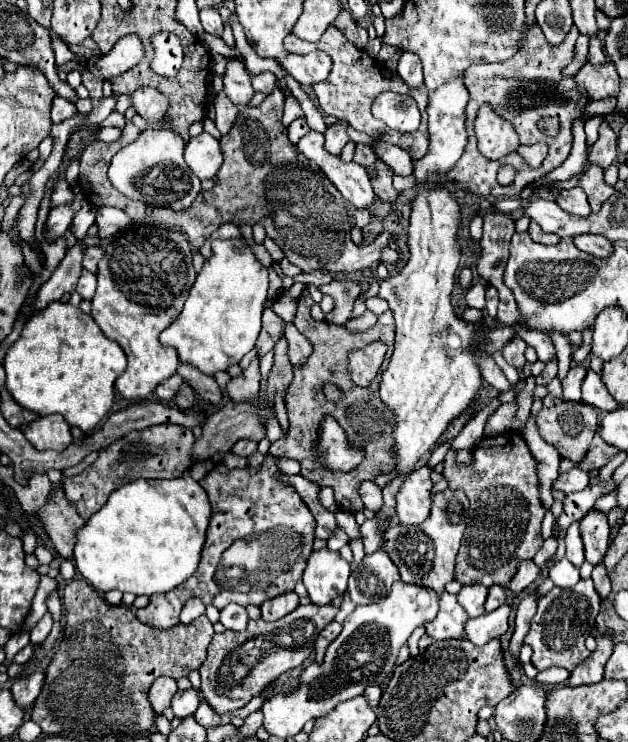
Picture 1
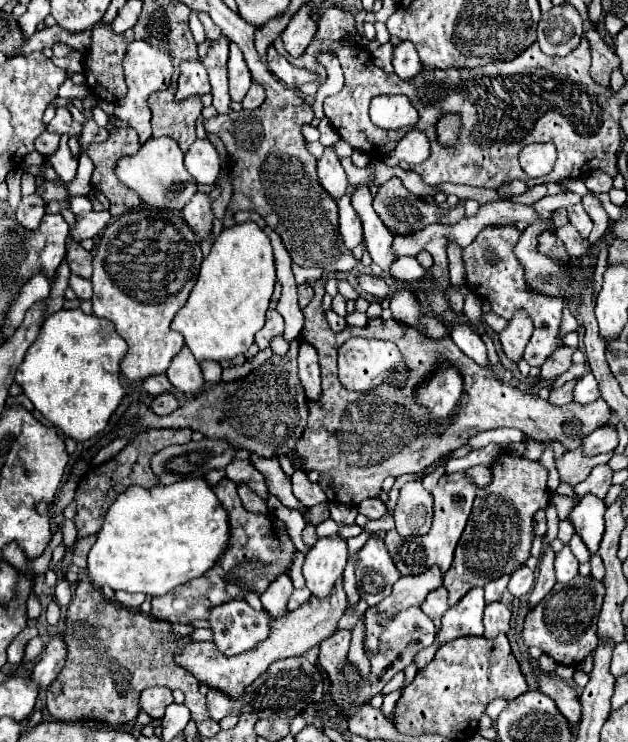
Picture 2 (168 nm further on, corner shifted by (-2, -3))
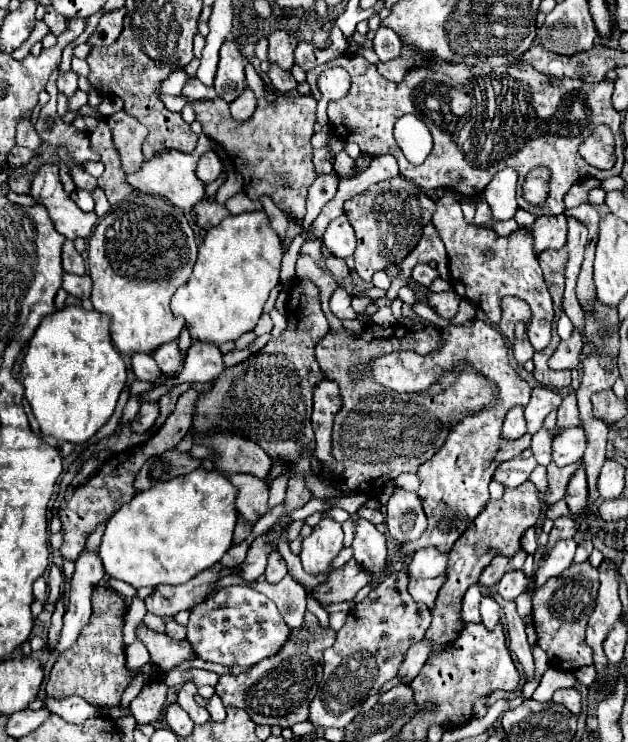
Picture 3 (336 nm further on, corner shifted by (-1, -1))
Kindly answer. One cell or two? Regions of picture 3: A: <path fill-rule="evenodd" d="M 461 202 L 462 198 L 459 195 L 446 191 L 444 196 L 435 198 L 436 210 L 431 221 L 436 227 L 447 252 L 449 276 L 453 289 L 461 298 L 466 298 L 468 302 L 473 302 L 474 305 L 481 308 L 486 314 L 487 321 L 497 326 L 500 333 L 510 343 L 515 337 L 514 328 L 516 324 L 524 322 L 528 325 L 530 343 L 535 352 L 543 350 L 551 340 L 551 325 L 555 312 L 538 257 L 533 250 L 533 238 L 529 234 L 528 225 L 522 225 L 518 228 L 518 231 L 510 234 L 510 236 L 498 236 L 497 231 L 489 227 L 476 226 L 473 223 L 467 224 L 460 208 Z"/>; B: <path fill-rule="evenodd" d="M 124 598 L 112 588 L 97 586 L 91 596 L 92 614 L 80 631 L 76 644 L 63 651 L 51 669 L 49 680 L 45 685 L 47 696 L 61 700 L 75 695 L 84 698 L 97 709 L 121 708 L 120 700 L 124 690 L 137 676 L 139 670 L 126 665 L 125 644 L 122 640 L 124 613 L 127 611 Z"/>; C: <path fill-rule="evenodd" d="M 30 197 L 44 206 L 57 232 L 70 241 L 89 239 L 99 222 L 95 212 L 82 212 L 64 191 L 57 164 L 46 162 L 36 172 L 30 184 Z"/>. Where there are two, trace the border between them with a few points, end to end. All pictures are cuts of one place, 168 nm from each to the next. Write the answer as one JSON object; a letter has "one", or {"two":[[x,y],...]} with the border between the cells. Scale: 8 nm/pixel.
{"A":{"two":[[494,324],[500,318],[500,301],[506,295],[514,295],[529,307],[528,325]]},"B":"one","C":"one"}

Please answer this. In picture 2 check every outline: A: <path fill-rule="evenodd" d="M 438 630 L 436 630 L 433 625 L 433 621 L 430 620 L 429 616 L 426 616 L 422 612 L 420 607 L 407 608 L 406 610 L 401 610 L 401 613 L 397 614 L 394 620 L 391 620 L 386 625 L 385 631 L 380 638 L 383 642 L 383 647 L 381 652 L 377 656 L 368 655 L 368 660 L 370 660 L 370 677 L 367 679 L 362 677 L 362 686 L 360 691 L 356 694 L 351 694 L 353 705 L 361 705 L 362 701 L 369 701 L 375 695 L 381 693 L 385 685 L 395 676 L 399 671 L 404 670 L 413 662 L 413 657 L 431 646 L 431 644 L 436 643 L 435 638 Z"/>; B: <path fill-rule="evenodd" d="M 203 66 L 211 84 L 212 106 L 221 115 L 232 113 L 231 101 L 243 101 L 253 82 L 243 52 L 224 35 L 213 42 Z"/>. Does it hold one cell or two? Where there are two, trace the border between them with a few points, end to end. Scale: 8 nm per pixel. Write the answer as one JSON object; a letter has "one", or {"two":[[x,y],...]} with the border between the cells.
{"A":"one","B":{"two":[[230,42],[228,44],[226,65],[227,91],[228,96],[232,100]]}}

